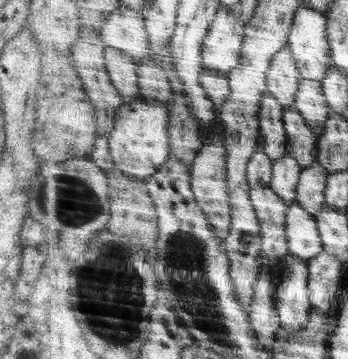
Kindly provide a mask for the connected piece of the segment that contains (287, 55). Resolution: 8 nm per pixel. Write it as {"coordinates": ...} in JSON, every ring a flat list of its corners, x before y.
{"coordinates":[[288,46,283,48,273,60,271,71,268,75,269,92,278,99,285,110,296,104,303,75,299,71,299,61,295,53]]}

